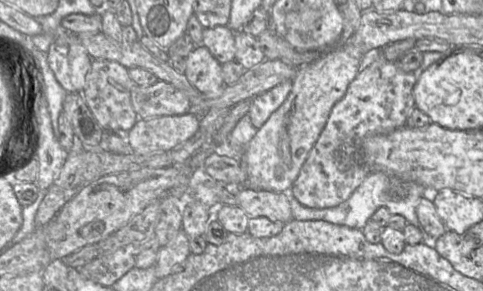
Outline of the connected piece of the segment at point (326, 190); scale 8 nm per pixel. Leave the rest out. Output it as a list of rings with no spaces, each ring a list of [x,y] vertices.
[[[381,53],[369,66],[361,68],[345,95],[333,106],[326,125],[289,190],[289,195],[310,208],[331,208],[346,201],[370,173],[363,162],[363,144],[369,137],[385,135],[405,126],[408,116],[415,108],[413,88],[416,81],[417,71],[406,73],[396,62],[387,61]]]

